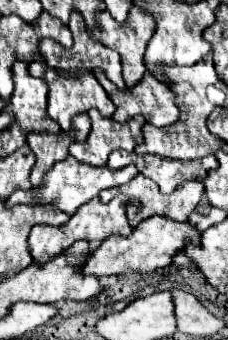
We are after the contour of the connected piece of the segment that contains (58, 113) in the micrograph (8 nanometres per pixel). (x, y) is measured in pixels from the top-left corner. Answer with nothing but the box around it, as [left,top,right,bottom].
[29,64,115,132]

